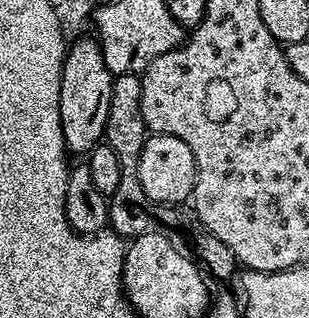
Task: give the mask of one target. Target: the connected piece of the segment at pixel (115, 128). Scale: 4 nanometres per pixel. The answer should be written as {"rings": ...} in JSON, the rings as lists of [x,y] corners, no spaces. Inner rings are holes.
{"rings":[[[123,72],[114,75],[111,86],[111,110],[107,110],[107,122],[105,123],[104,143],[115,150],[115,158],[119,158],[121,177],[119,178],[119,190],[109,200],[108,227],[122,238],[132,238],[141,232],[150,231],[151,226],[156,225],[161,230],[173,230],[169,228],[189,228],[193,235],[193,248],[195,259],[202,272],[210,281],[229,280],[238,275],[239,265],[235,254],[215,238],[192,215],[184,216],[181,210],[173,206],[154,204],[143,194],[143,186],[139,182],[137,167],[139,166],[139,154],[143,150],[147,139],[147,129],[141,117],[141,77],[135,72]]]}

